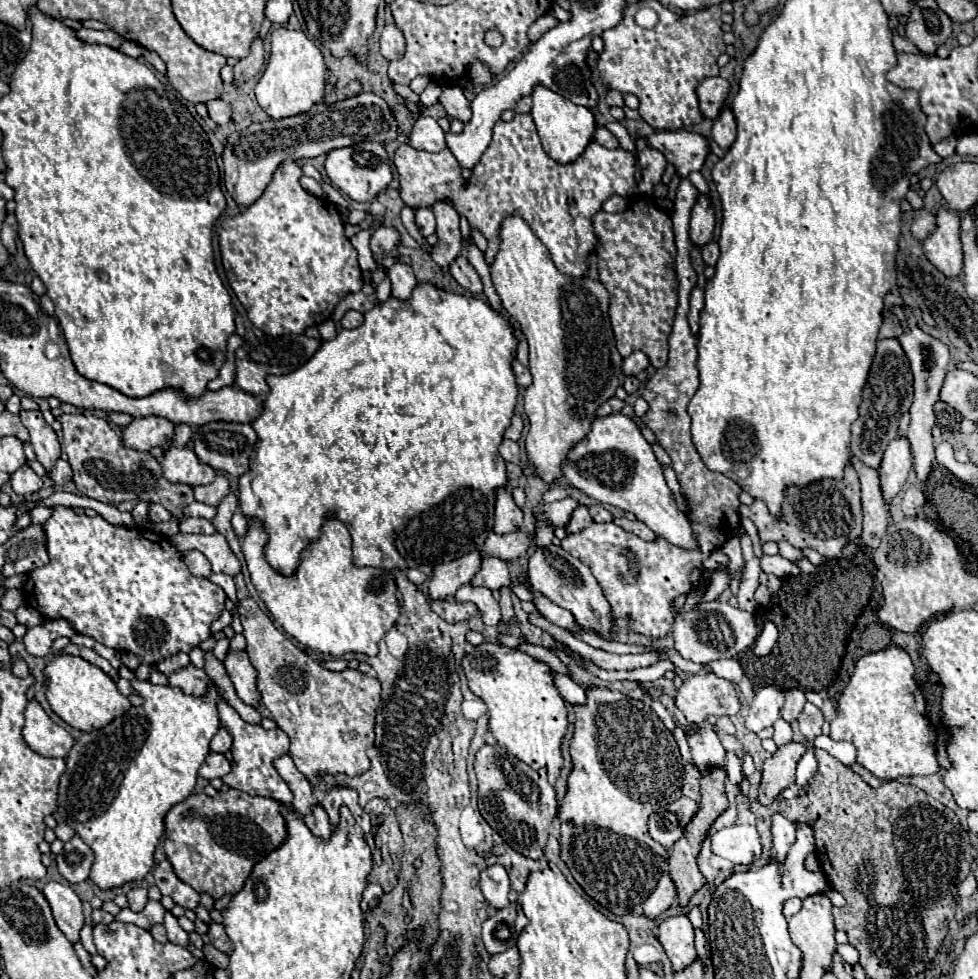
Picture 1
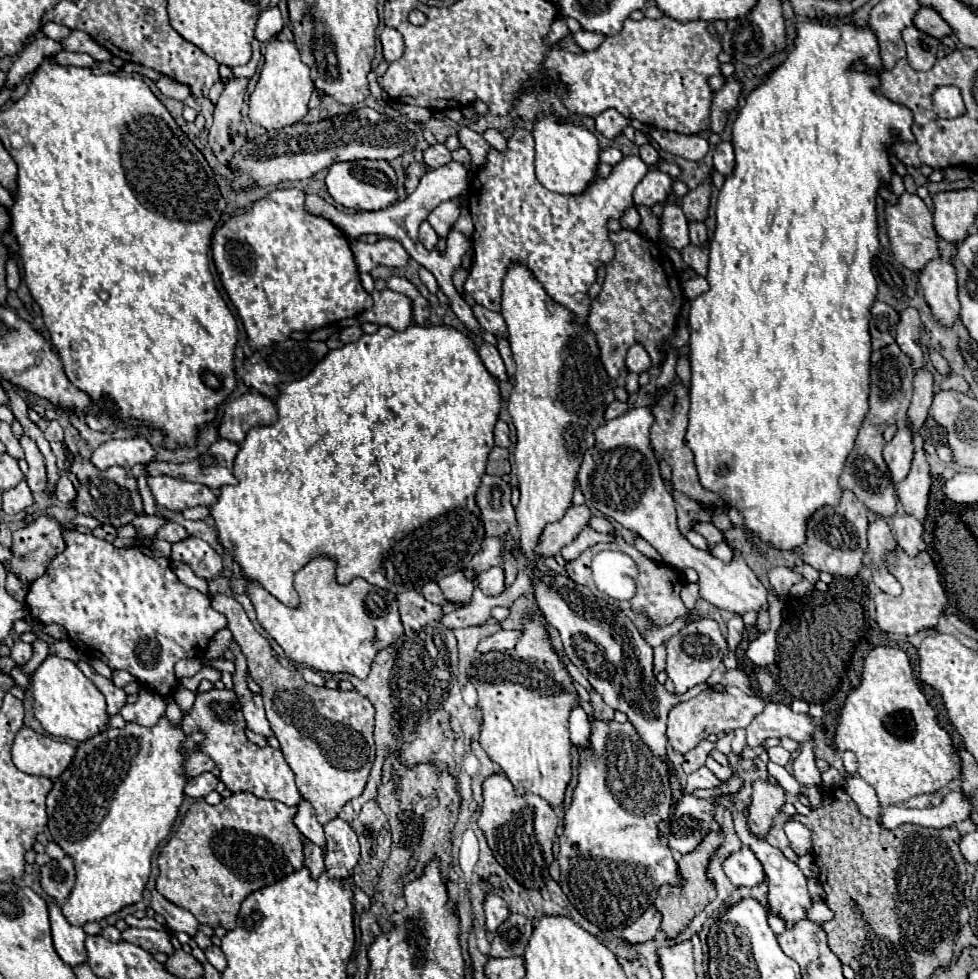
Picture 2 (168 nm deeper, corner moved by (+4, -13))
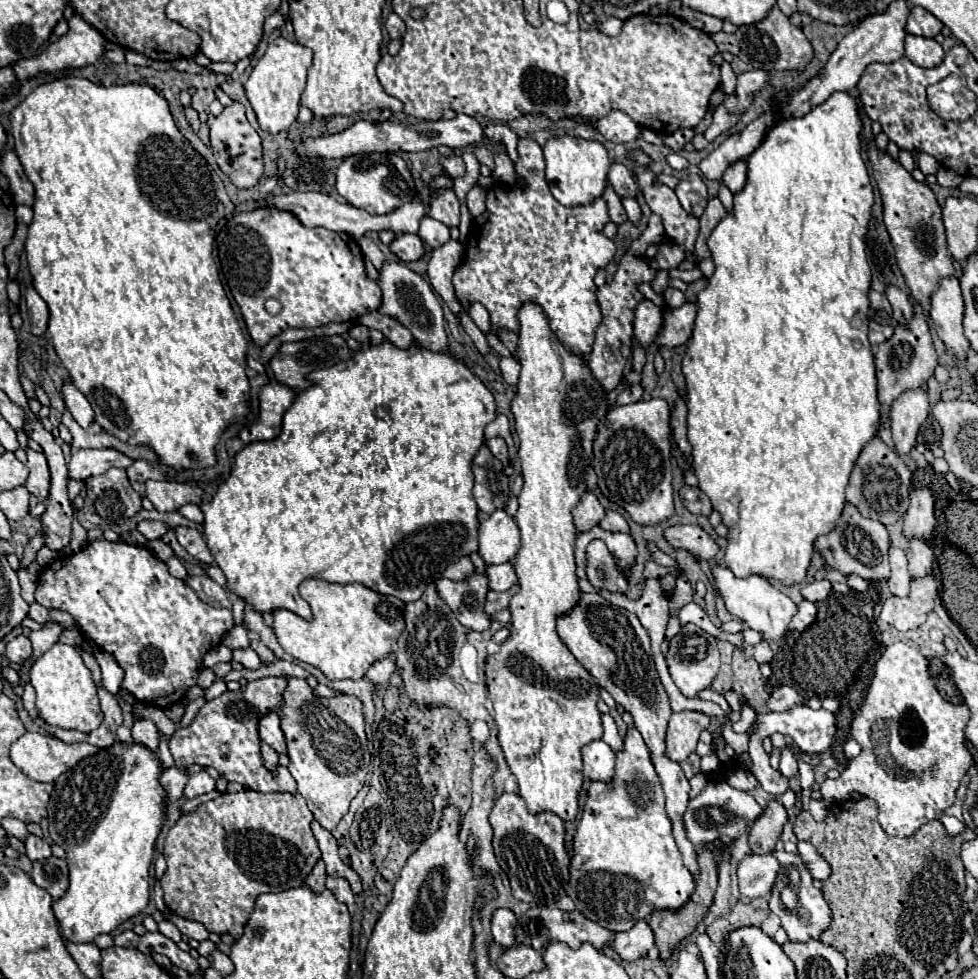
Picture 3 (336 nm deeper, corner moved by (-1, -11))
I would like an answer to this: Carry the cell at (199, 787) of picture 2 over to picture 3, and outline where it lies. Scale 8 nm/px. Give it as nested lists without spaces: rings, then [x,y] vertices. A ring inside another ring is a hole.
[[[201,770],[201,772],[189,774],[189,780],[187,780],[183,796],[185,798],[195,798],[195,796],[201,796],[205,792],[211,792],[213,788],[215,788],[215,780],[207,772]]]

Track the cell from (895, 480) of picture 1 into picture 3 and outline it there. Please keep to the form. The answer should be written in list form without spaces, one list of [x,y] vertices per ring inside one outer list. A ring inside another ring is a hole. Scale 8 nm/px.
[[[927,386],[905,390],[891,406],[889,422],[893,432],[895,450],[899,454],[909,454],[915,446],[917,432],[929,416],[929,394]]]

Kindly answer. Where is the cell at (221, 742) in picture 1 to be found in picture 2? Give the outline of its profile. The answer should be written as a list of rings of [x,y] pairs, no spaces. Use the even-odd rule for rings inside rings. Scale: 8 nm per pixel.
[[[202,750],[192,752],[192,754],[188,756],[188,760],[186,760],[186,776],[188,776],[188,778],[196,778],[196,776],[200,776],[202,772],[210,772],[210,770],[214,770],[214,768],[216,768],[216,764],[214,764],[212,758],[210,758],[208,754],[204,754]]]

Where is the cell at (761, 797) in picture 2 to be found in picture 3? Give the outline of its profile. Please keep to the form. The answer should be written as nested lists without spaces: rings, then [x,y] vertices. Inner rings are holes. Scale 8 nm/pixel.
[[[773,800],[767,804],[765,814],[753,822],[749,828],[749,846],[753,854],[769,854],[775,850],[775,844],[781,836],[781,830],[787,822],[787,810],[781,802]]]

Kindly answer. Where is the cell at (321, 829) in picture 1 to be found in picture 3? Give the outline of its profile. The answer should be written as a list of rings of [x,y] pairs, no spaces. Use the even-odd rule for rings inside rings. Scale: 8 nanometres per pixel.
[[[319,860],[317,866],[313,868],[313,872],[309,874],[309,878],[305,880],[305,886],[311,888],[315,894],[321,894],[325,890],[325,878],[327,878],[325,864],[323,864],[323,860]]]

